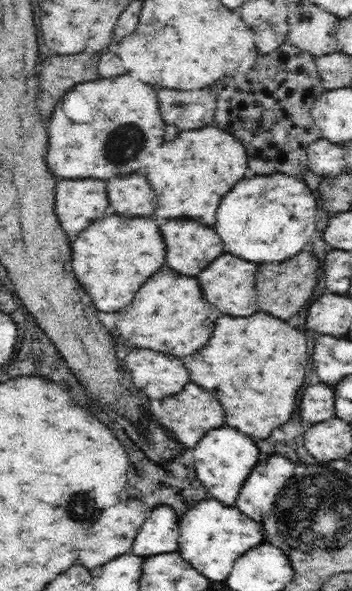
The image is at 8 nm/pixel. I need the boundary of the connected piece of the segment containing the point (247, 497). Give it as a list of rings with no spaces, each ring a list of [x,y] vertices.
[[[260,457],[241,487],[235,505],[244,515],[263,521],[271,514],[276,494],[292,479],[294,472],[294,463],[286,457]]]

